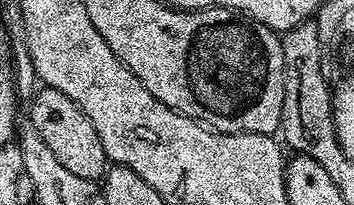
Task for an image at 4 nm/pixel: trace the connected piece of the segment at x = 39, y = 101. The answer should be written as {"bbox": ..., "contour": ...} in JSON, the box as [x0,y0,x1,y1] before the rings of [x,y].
{"bbox":[28,86,108,180],"contour":[[[43,86],[41,90],[35,93],[34,100],[30,103],[28,119],[42,134],[44,141],[48,143],[48,149],[52,149],[56,161],[60,161],[64,169],[76,173],[76,177],[101,180],[108,170],[108,160],[96,129],[92,129],[92,121],[88,121],[88,117],[78,108],[76,101],[72,101],[72,97],[64,97],[64,93],[47,86]]]}

